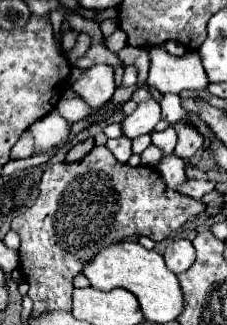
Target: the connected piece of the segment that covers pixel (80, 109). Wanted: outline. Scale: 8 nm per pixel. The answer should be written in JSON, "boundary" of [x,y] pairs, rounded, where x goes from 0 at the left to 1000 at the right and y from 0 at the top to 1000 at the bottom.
{"boundary":[[[273,302],[251,317],[251,342],[317,378],[370,366],[396,345],[401,329],[357,302],[286,305]]]}

